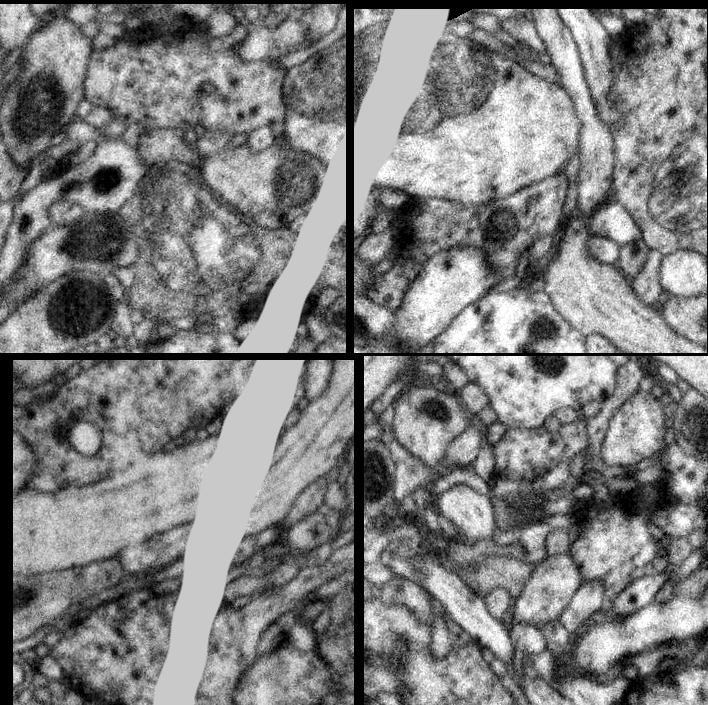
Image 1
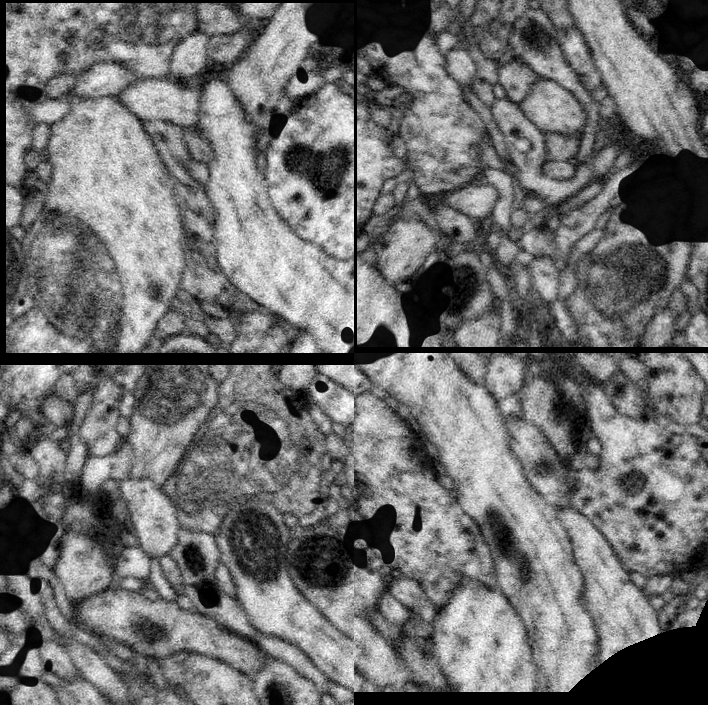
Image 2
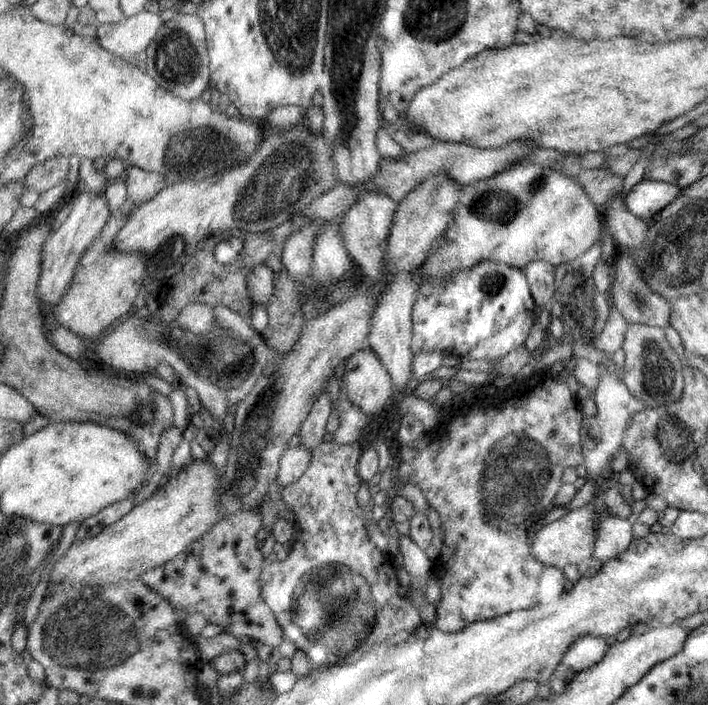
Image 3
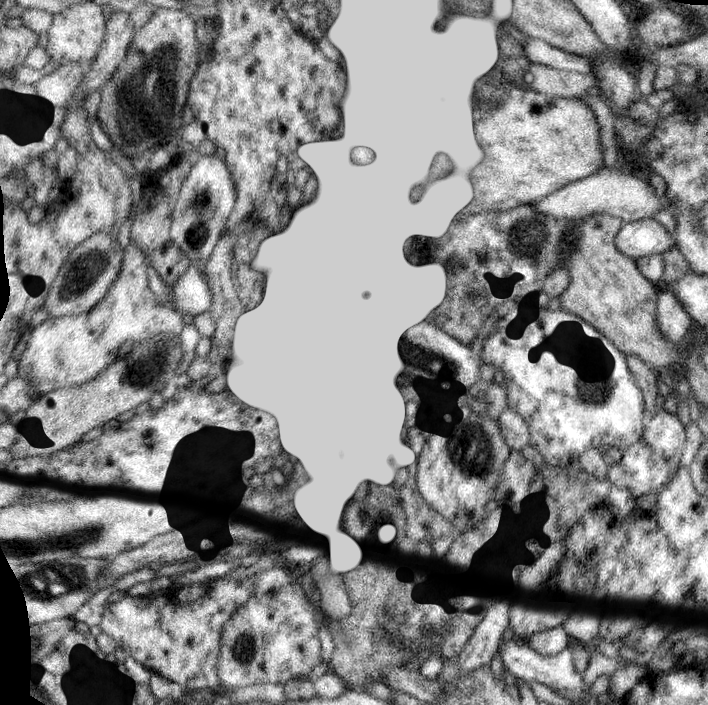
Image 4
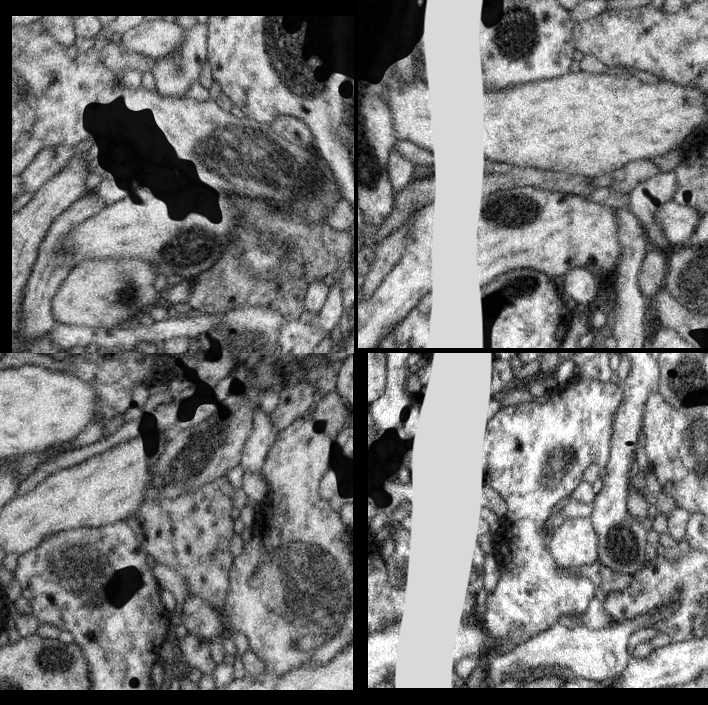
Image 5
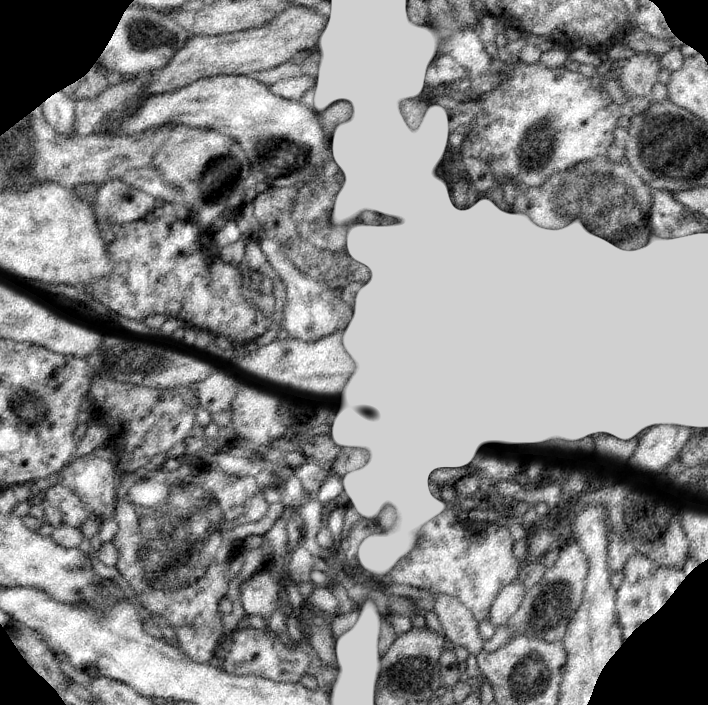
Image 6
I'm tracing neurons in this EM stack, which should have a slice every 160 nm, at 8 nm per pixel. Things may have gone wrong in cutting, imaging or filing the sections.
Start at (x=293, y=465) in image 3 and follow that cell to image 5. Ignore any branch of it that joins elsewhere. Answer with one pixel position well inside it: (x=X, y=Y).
(x=252, y=454)

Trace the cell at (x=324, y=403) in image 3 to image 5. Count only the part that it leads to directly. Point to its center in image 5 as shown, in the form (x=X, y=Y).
(x=294, y=402)

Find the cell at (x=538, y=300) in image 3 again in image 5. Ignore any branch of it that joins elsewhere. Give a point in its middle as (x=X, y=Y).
(x=582, y=286)

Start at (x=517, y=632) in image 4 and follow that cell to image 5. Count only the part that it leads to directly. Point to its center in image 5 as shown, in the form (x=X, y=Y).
(x=577, y=541)

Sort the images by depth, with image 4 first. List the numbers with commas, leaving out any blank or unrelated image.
4, 1, 2, 6, 5, 3

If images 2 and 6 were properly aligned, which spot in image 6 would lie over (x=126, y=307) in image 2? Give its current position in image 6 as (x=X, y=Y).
(x=536, y=214)

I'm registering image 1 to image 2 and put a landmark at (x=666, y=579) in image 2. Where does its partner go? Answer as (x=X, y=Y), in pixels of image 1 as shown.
(x=63, y=651)

